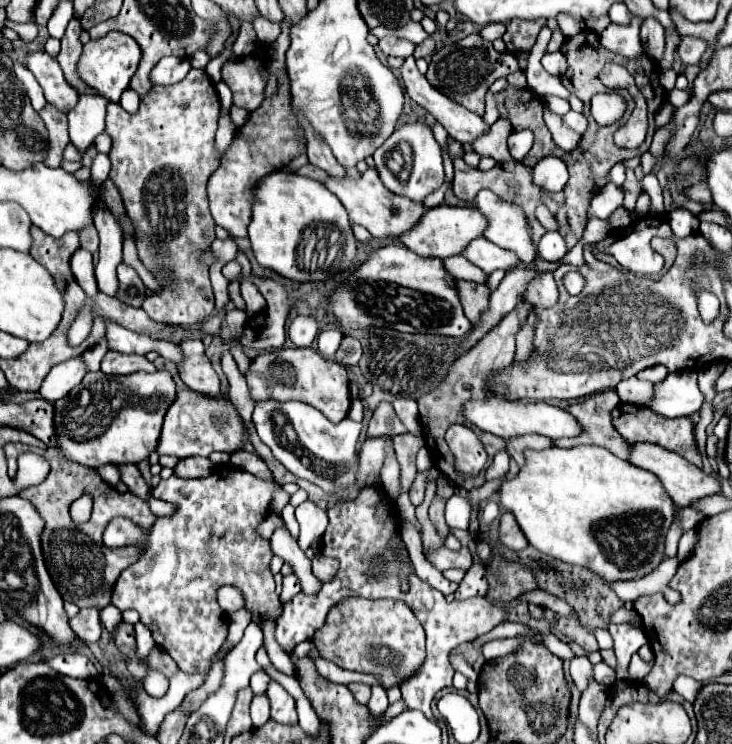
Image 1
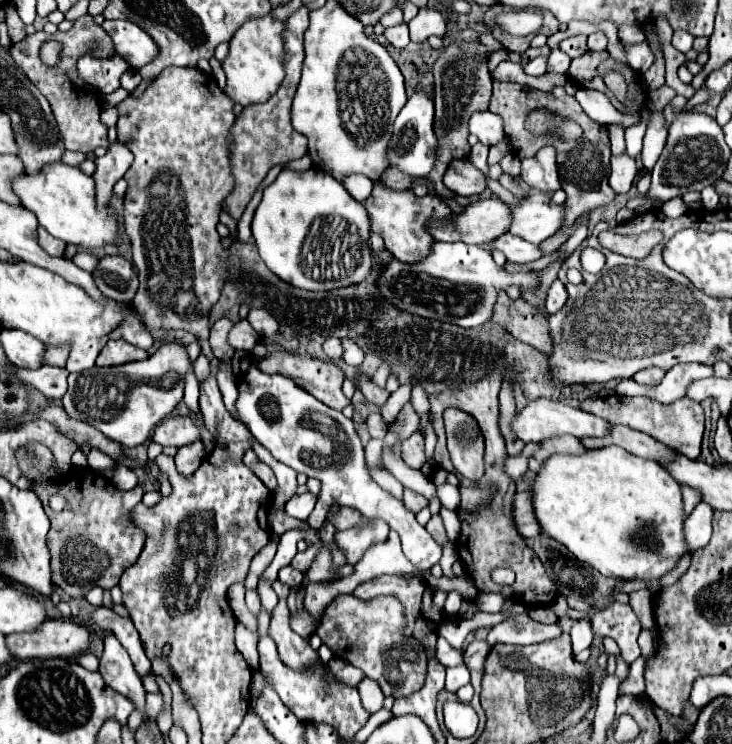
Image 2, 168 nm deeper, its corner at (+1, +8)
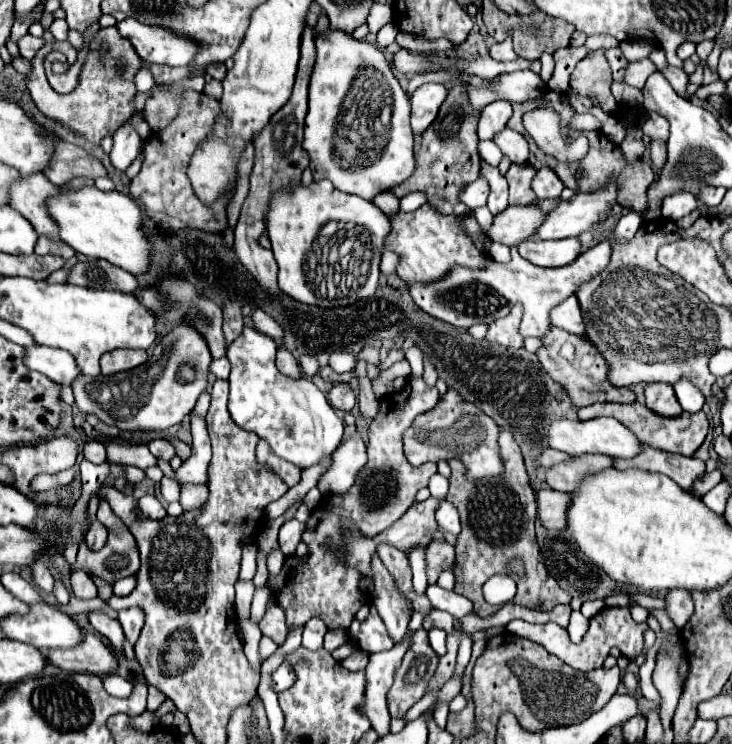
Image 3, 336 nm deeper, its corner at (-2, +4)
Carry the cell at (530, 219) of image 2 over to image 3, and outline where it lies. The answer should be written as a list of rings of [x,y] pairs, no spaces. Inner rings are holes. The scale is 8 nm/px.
[[[611,179],[607,185],[593,193],[577,193],[569,201],[561,201],[545,223],[539,227],[539,239],[565,239],[579,237],[585,231],[599,227],[617,203],[617,183]]]

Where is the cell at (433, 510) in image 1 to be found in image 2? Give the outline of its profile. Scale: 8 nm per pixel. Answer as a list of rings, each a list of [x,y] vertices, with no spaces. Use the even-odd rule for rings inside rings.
[[[432,515],[432,519],[428,521],[426,529],[428,529],[428,533],[430,533],[440,545],[444,545],[444,543],[448,541],[446,531],[444,531],[444,525],[442,525],[442,521],[440,521],[440,515]]]

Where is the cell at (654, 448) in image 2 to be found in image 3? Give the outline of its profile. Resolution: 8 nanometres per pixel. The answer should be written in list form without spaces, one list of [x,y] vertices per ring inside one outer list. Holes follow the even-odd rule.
[[[643,445],[643,451],[633,459],[617,459],[615,467],[619,469],[635,467],[635,469],[651,471],[651,473],[663,473],[671,477],[681,489],[691,493],[693,493],[693,483],[697,481],[697,477],[705,475],[705,463],[701,459],[665,453],[649,445]]]

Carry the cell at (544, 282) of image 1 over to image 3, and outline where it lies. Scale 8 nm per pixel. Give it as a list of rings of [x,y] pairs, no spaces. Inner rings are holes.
[[[569,297],[561,305],[557,305],[551,311],[551,323],[559,329],[565,329],[575,335],[585,335],[585,325],[583,325],[583,315],[577,297]]]

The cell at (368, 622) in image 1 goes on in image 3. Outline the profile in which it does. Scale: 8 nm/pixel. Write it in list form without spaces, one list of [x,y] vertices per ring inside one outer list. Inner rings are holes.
[[[419,629],[411,635],[411,645],[403,657],[403,663],[401,667],[395,671],[395,683],[393,687],[389,689],[387,693],[387,703],[389,703],[389,713],[391,717],[405,717],[405,713],[425,695],[425,687],[429,683],[429,679],[433,677],[435,669],[437,669],[437,663],[439,663],[439,657],[437,653],[431,649],[429,645],[429,639],[427,639],[427,631],[425,629]]]

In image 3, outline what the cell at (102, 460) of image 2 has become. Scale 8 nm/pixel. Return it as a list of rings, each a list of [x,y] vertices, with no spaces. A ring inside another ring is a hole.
[[[87,441],[83,445],[83,457],[87,461],[93,461],[93,463],[105,463],[107,457],[105,457],[105,445],[101,441]]]

